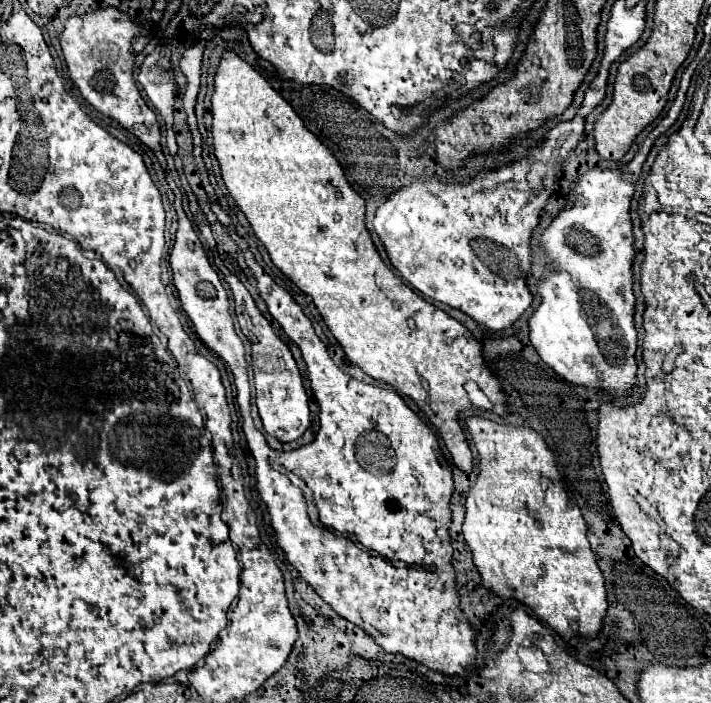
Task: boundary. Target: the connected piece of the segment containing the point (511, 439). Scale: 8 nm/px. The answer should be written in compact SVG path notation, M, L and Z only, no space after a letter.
M477 416L469 418L467 426L479 450L479 474L467 496L463 536L473 552L473 562L481 572L483 588L503 600L521 602L565 640L573 638L573 634L595 638L609 608L605 578L589 548L587 524L581 510L569 506L569 494L557 472L551 450L531 428L513 428L491 420L479 420Z

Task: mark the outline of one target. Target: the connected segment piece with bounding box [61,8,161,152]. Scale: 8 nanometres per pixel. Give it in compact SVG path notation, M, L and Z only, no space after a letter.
M99 8L93 14L85 14L85 16L73 16L67 20L65 30L61 34L61 48L65 54L65 62L69 68L69 76L75 82L75 86L81 90L83 98L89 100L101 114L117 120L125 130L129 130L131 134L135 134L145 146L149 146L153 152L161 152L161 132L159 132L159 124L157 124L157 116L151 114L151 108L145 104L135 80L133 80L133 62L135 56L145 48L145 44L149 42L149 38L145 40L139 34L139 26L121 10L117 8Z

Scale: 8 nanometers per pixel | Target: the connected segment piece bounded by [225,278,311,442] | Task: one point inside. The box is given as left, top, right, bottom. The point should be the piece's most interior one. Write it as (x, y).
(279, 394)

